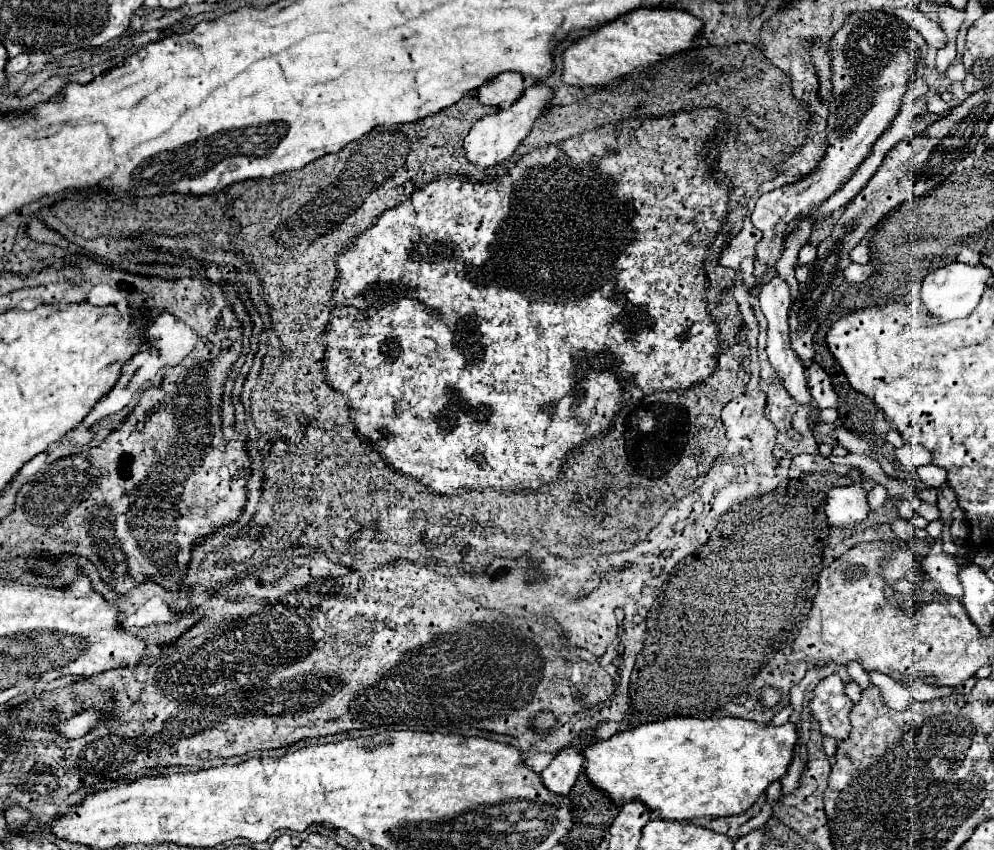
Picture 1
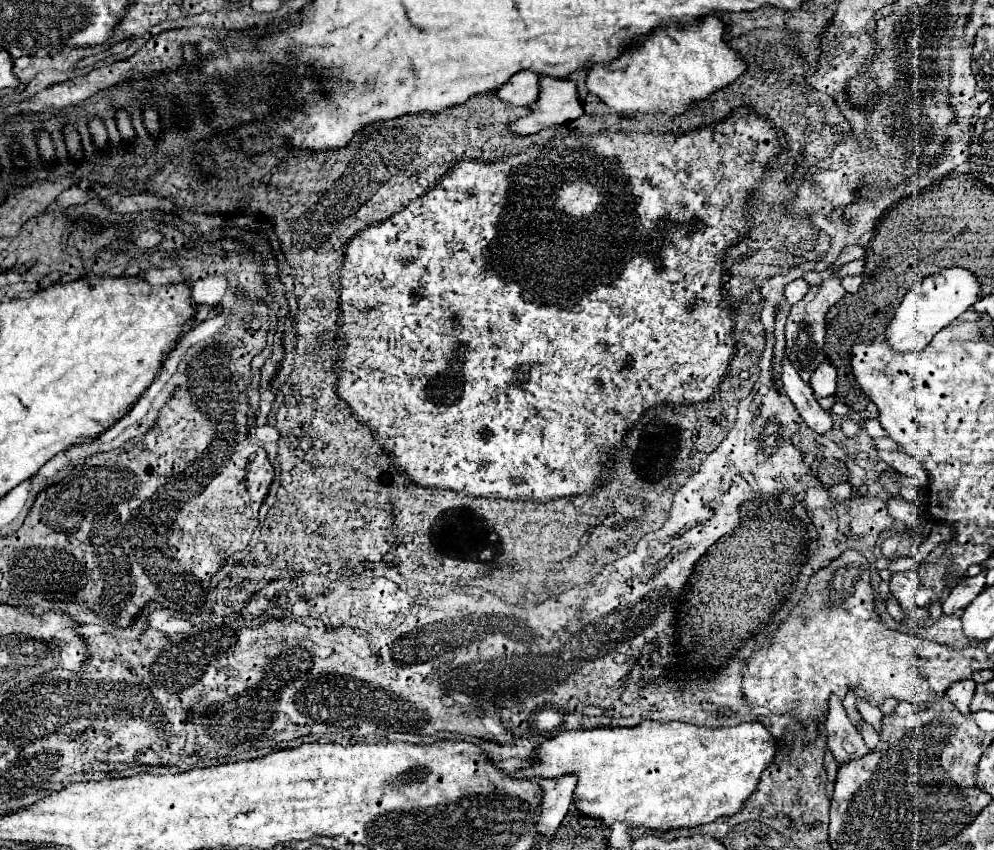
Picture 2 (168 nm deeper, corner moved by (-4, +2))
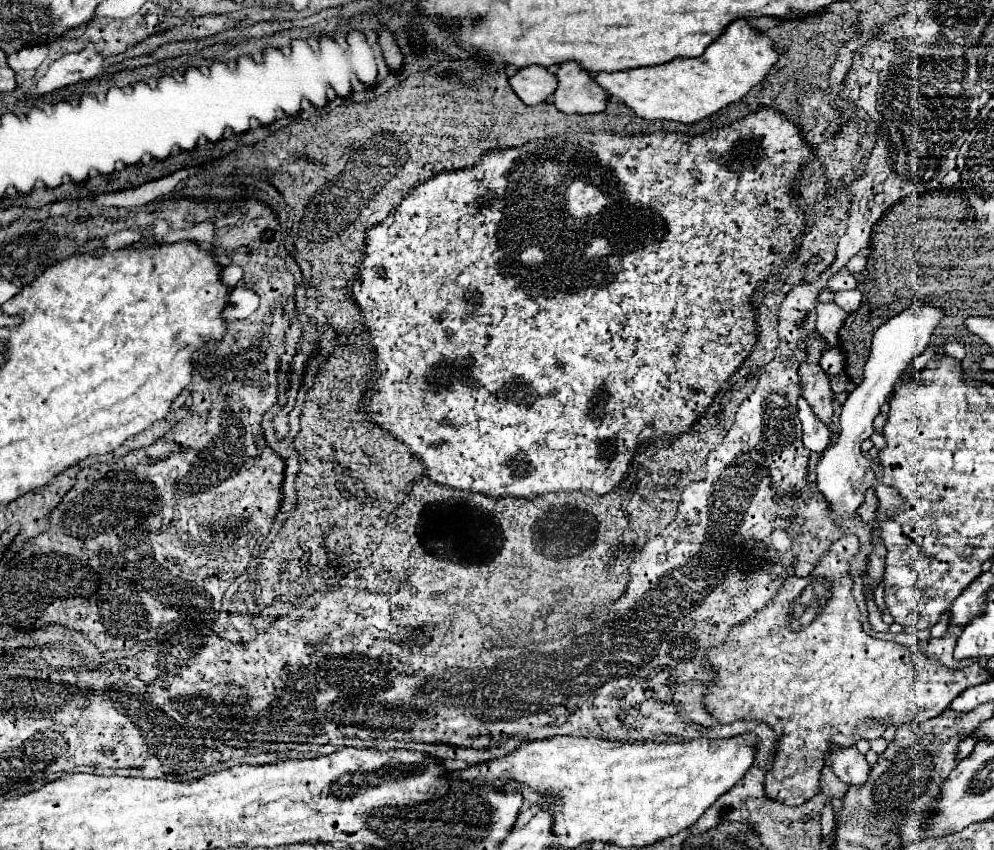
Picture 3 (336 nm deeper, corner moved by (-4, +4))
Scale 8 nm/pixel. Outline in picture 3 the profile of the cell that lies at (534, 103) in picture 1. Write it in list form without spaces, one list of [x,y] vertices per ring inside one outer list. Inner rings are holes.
[[[563,62],[553,104],[565,114],[599,114],[607,108],[607,92],[577,62]]]

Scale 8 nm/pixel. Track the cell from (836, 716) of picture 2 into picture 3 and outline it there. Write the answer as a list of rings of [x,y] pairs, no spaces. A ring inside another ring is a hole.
[[[855,746],[849,748],[835,748],[829,754],[831,770],[835,776],[845,782],[847,786],[863,786],[869,778],[869,764],[863,754],[857,752]]]

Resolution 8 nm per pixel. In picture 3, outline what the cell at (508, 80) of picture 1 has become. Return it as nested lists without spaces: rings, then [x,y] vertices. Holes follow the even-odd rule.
[[[527,66],[517,70],[509,84],[525,104],[541,104],[557,90],[557,76],[543,66]]]

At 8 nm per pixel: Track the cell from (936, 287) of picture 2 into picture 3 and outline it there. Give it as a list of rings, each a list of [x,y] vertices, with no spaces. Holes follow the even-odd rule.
[[[935,306],[907,308],[895,318],[887,320],[873,334],[871,354],[865,364],[863,382],[849,394],[847,402],[841,410],[841,434],[837,444],[825,448],[819,464],[817,464],[817,488],[825,496],[833,516],[853,518],[857,516],[857,508],[865,500],[865,490],[873,486],[875,474],[871,470],[869,460],[861,454],[861,442],[873,434],[873,418],[881,412],[881,406],[889,398],[895,388],[895,382],[901,378],[901,372],[909,366],[913,356],[923,352],[933,336],[935,326],[941,322],[943,312]]]

